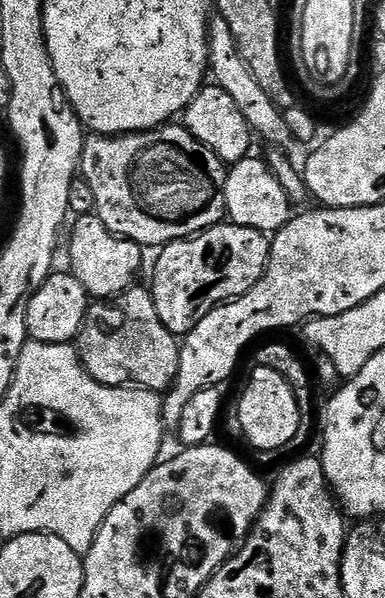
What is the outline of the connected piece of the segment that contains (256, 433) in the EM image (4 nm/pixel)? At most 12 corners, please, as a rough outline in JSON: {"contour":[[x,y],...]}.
{"contour":[[253,367],[236,416],[260,452],[301,434],[294,390]]}

